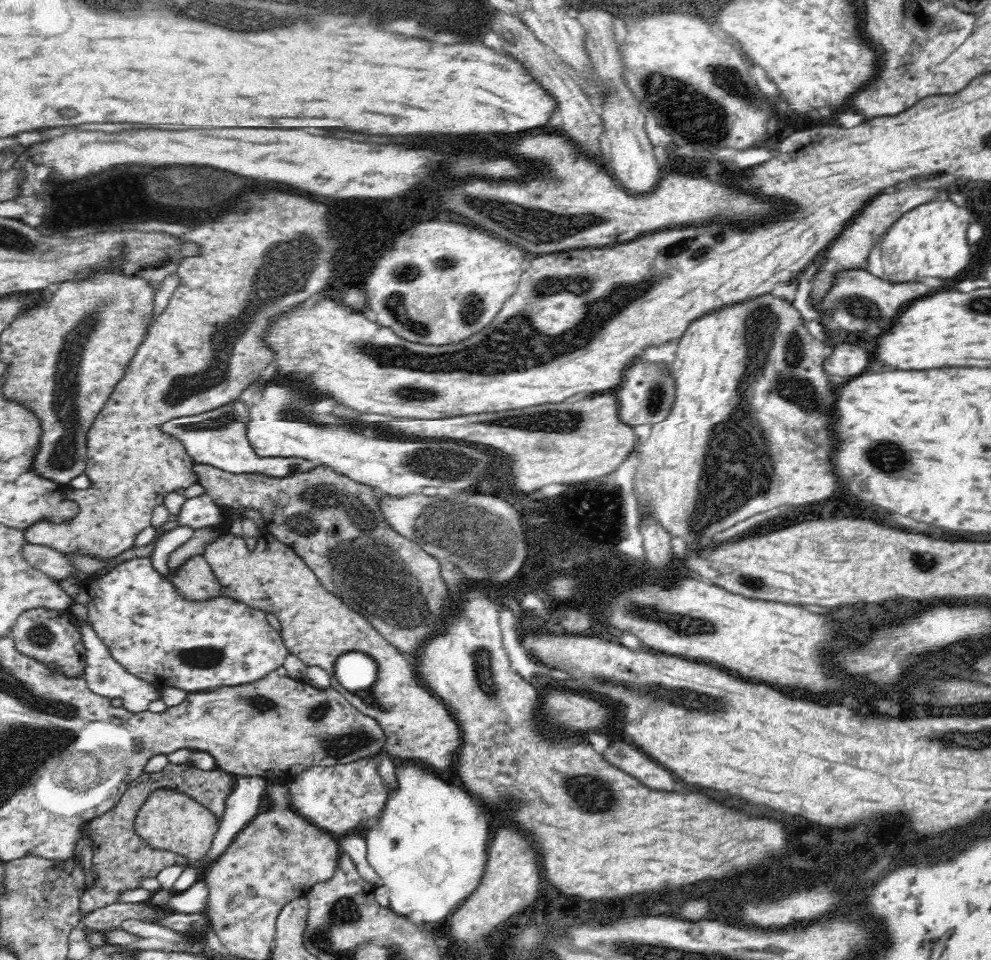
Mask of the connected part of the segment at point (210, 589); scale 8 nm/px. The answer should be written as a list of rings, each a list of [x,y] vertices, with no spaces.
[[[204,556],[190,558],[176,576],[170,576],[176,588],[188,600],[210,600],[212,596],[222,596],[218,580],[212,574],[212,568]]]

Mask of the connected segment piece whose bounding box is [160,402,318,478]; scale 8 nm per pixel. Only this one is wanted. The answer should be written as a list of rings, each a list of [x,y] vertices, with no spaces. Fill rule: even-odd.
[[[238,402],[236,406],[222,406],[216,408],[208,414],[196,414],[192,418],[174,418],[170,422],[160,424],[160,432],[176,438],[178,442],[182,442],[186,454],[192,458],[194,464],[198,466],[214,466],[218,470],[226,470],[230,474],[266,474],[266,476],[274,476],[274,478],[284,478],[288,474],[294,472],[308,472],[312,468],[316,468],[316,462],[308,462],[304,458],[276,458],[276,456],[256,456],[252,444],[248,442],[248,408],[250,404]],[[292,466],[296,466],[296,470],[290,470]]]

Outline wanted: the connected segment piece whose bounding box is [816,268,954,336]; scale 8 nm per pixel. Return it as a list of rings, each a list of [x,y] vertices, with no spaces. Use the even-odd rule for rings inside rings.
[[[848,268],[834,274],[828,292],[822,296],[816,308],[820,310],[820,314],[826,314],[832,324],[848,332],[866,332],[870,336],[878,336],[892,324],[892,318],[898,314],[898,308],[902,308],[904,304],[910,304],[910,300],[932,294],[934,290],[940,292],[946,286],[954,286],[954,282],[948,282],[944,278],[918,278],[914,282],[890,282],[874,276],[868,270]]]

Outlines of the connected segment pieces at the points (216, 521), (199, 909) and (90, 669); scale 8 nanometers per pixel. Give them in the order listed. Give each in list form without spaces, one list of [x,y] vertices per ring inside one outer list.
[[[202,494],[198,498],[190,498],[182,510],[180,510],[180,520],[178,526],[190,526],[194,530],[204,528],[204,526],[228,526],[232,520],[228,512],[212,502],[208,494]]]
[[[172,866],[162,870],[156,878],[160,882],[158,890],[154,890],[148,898],[148,906],[156,910],[164,910],[168,914],[202,914],[206,912],[206,896],[208,896],[208,886],[204,880],[198,880],[192,888],[186,892],[176,892],[174,884],[178,876],[182,874],[184,868]]]
[[[68,616],[68,622],[78,630],[80,640],[82,640],[82,644],[84,644],[84,650],[86,650],[86,668],[84,668],[84,672],[82,672],[82,678],[86,680],[86,684],[88,684],[88,688],[90,688],[92,692],[96,692],[96,694],[100,694],[100,696],[106,696],[106,698],[110,698],[110,700],[122,702],[122,704],[118,704],[118,706],[122,706],[124,710],[128,710],[128,712],[134,714],[134,716],[136,716],[138,712],[146,712],[148,706],[150,706],[150,702],[162,698],[160,688],[156,688],[154,684],[144,682],[142,678],[134,676],[134,674],[130,674],[122,664],[118,664],[118,662],[112,658],[108,646],[98,640],[98,636],[96,636],[96,632],[90,628],[90,624],[80,622],[76,616]]]

